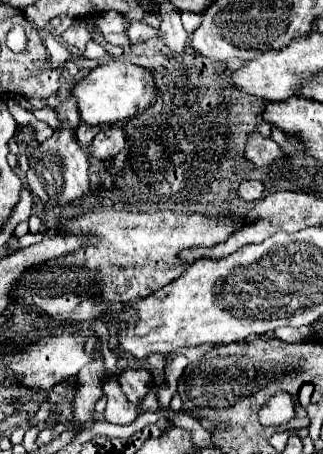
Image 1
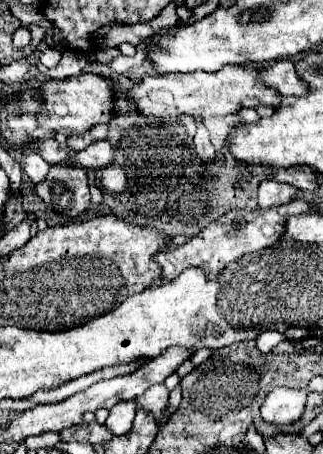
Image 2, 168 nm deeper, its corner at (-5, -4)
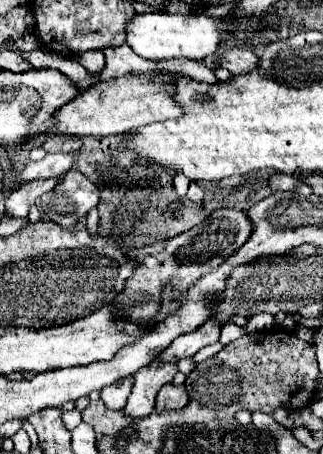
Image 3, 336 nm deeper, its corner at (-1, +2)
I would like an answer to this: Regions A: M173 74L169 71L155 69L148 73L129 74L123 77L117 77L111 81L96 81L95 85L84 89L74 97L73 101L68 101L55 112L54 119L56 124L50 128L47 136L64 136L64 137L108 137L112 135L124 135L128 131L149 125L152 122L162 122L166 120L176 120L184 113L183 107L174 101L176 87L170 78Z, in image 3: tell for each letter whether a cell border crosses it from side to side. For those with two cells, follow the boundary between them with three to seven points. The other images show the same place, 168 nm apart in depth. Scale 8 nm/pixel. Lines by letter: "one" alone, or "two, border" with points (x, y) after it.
A: one

